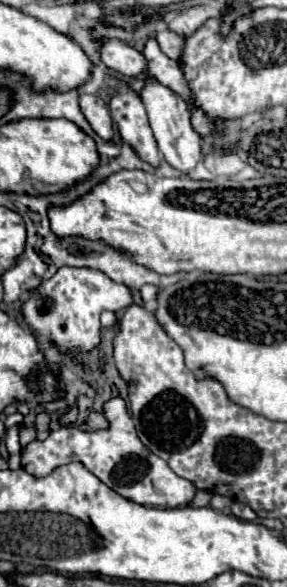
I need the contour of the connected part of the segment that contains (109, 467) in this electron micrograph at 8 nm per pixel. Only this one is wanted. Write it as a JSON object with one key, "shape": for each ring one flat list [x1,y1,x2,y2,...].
{"shape":[[112,398,104,406,106,418,110,422,108,430,96,430,96,432,84,432,80,428,68,426,58,428,48,434,44,442,30,442,22,454,22,468,30,472,36,478,48,476,54,468,66,466,72,462,84,464,86,470,90,470,96,478,100,478,106,486,110,486,116,494,122,498,128,498,130,502,142,504,142,506,156,506,156,508,178,508,188,506,194,498,196,488,188,484,188,480,176,476,164,460,158,458,158,472,152,472,152,464,156,466,156,460,150,462,152,454,144,444,140,444,140,438,136,436,136,428,132,424,132,418,126,412,126,404,122,398]]}

